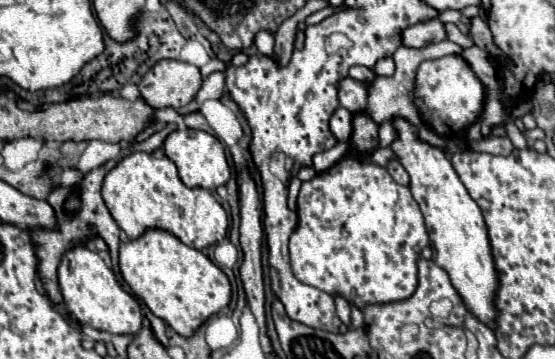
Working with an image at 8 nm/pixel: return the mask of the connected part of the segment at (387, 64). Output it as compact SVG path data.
M390 56L384 58L384 60L378 60L376 66L374 66L374 72L376 72L378 76L392 76L394 70L396 70L396 64L394 64L394 60L392 60Z

